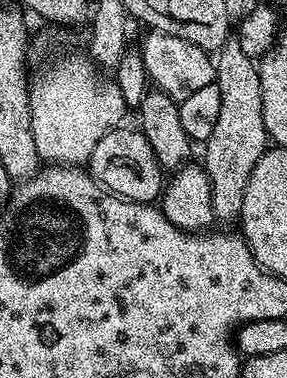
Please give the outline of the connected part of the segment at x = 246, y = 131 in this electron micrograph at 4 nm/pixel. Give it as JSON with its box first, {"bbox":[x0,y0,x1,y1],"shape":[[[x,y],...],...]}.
{"bbox":[204,36,268,224],"shape":[[[230,36],[217,50],[214,67],[214,83],[220,88],[220,117],[216,119],[216,128],[212,128],[212,136],[208,136],[204,144],[204,167],[211,182],[214,217],[219,223],[230,224],[226,222],[233,218],[234,221],[241,219],[244,188],[248,188],[252,168],[256,168],[260,156],[268,149],[268,139],[264,128],[258,62],[240,48],[237,37]]]}

